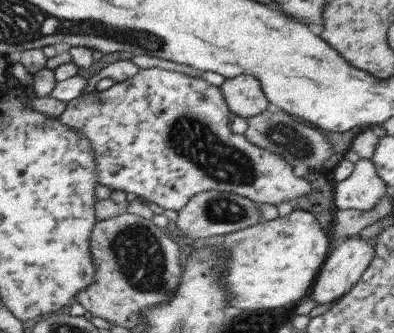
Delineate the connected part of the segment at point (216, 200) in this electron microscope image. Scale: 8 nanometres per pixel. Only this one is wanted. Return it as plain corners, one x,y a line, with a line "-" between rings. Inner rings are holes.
206,190
195,197
178,212
176,224
188,238
209,238
219,234
231,234
263,222
257,202
231,191

